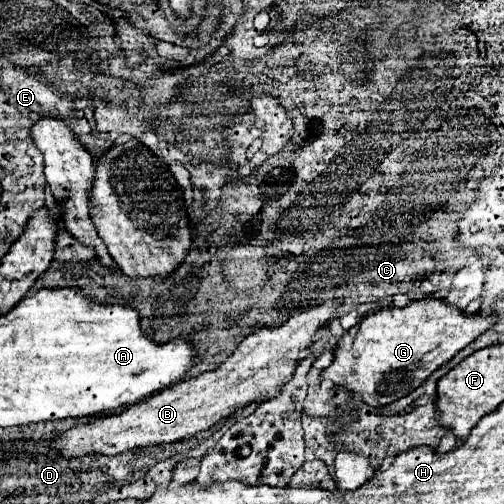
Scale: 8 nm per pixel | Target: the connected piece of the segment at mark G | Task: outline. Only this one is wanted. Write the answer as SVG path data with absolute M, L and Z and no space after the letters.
M432 294L410 300L404 308L384 306L360 320L356 336L352 326L340 338L334 362L322 372L322 378L360 392L368 406L384 406L416 390L434 370L452 360L464 346L494 326L496 320L498 314L466 314Z

